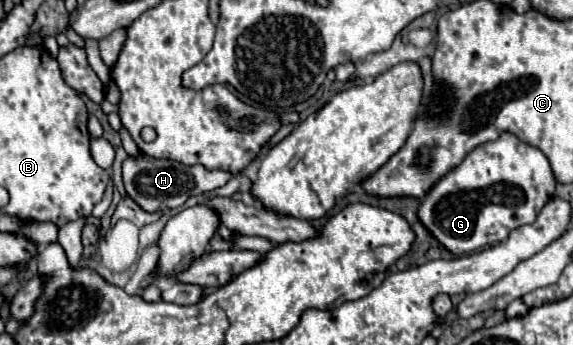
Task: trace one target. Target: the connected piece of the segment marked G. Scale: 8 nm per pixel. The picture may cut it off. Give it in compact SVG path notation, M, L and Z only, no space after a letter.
M503 132L497 140L485 142L471 150L465 160L449 170L421 198L417 216L433 238L455 256L505 242L511 228L533 224L541 208L553 198L557 180L547 156L519 140L511 132Z

